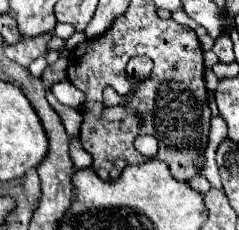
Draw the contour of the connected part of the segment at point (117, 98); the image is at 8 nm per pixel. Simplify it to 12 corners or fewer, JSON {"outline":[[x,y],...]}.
{"outline":[[112,87],[104,89],[105,106],[126,104],[131,96],[120,96]]}

